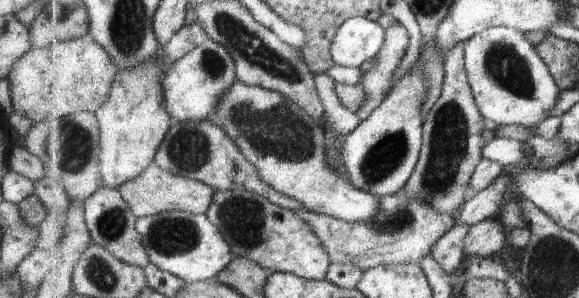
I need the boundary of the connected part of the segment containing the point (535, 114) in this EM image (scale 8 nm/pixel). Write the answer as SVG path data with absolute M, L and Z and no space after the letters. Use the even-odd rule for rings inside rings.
M505 25L489 27L468 40L465 60L476 103L491 125L538 127L558 103L561 89L527 32Z

